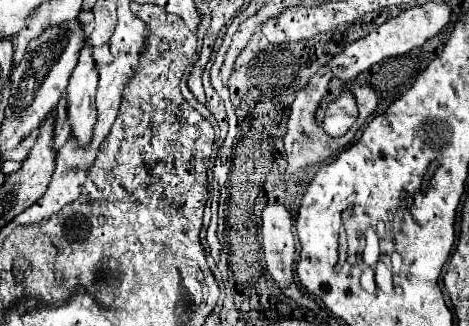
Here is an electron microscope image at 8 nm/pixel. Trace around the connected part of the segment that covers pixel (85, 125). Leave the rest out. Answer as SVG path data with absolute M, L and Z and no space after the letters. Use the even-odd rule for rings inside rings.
M85 42L75 72L71 74L71 84L67 86L67 114L73 138L87 146L97 124L95 90L97 90L97 68L91 58L91 44Z

